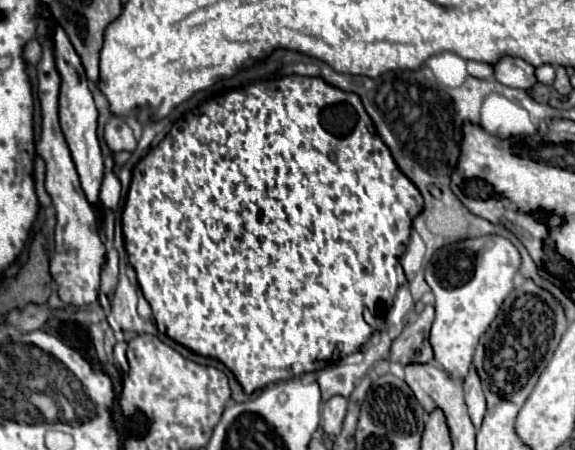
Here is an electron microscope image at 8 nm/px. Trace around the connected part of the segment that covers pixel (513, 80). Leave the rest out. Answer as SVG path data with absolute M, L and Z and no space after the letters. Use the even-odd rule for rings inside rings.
M501 57L497 63L493 63L495 79L503 85L517 87L517 89L529 89L537 81L533 69L535 69L533 65L517 57Z

